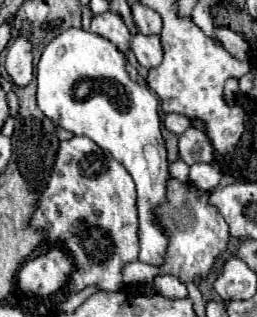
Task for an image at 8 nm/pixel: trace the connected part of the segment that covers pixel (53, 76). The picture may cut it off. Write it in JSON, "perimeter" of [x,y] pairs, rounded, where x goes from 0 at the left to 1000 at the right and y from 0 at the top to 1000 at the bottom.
{"perimeter":[[[265,88],[202,120],[140,208],[148,341],[210,397],[280,423],[342,429],[514,555],[537,606],[537,820],[584,839],[630,839],[654,751],[638,713],[607,700],[599,656],[646,637],[646,580],[661,568],[638,435],[623,423],[615,309],[576,271],[506,252],[490,177],[420,126],[319,88]]]}

